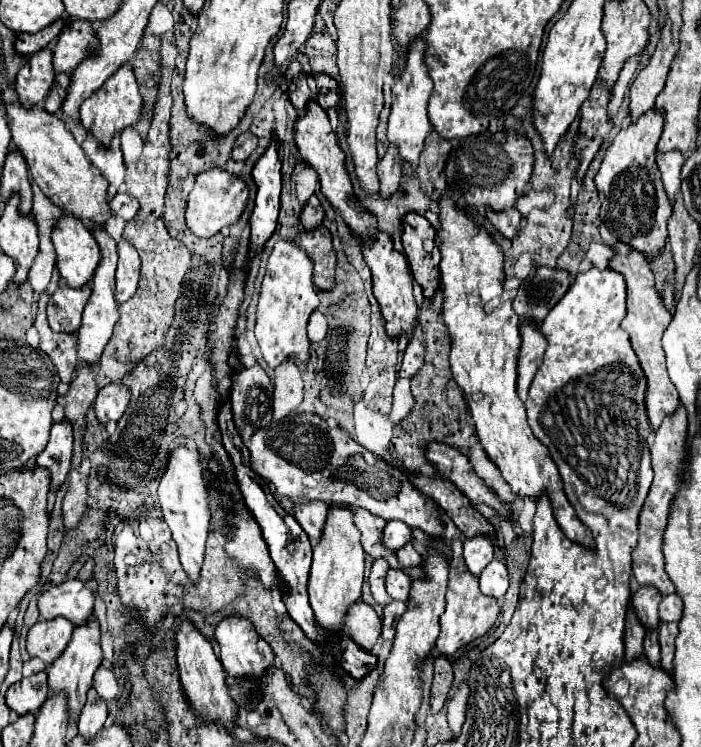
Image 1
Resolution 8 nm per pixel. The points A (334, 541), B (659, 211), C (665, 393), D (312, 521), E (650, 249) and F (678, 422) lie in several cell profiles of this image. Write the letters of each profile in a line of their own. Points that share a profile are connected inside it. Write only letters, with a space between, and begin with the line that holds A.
A
B E
C
D
F

